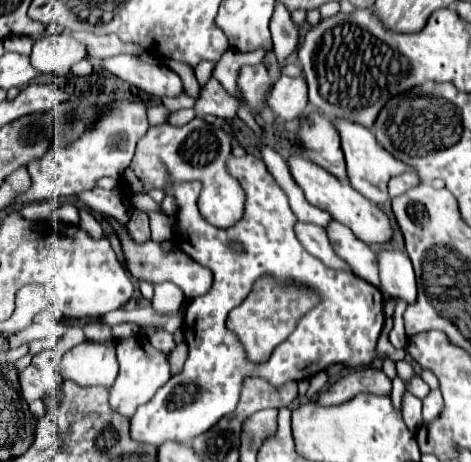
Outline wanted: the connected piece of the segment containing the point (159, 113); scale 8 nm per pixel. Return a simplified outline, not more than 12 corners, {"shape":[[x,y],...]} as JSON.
{"shape":[[166,106],[148,108],[150,126],[162,124],[170,112]]}

